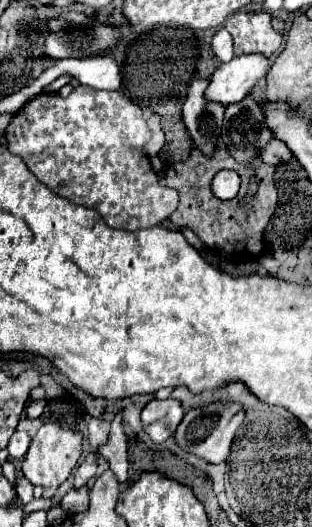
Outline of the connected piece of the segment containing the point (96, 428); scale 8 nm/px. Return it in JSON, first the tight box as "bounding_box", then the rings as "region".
{"bounding_box":[86,418,110,446],"region":[[[90,418],[90,422],[86,424],[86,432],[88,432],[90,446],[104,444],[106,438],[108,438],[108,430],[110,430],[110,422],[100,420],[100,418]]]}

